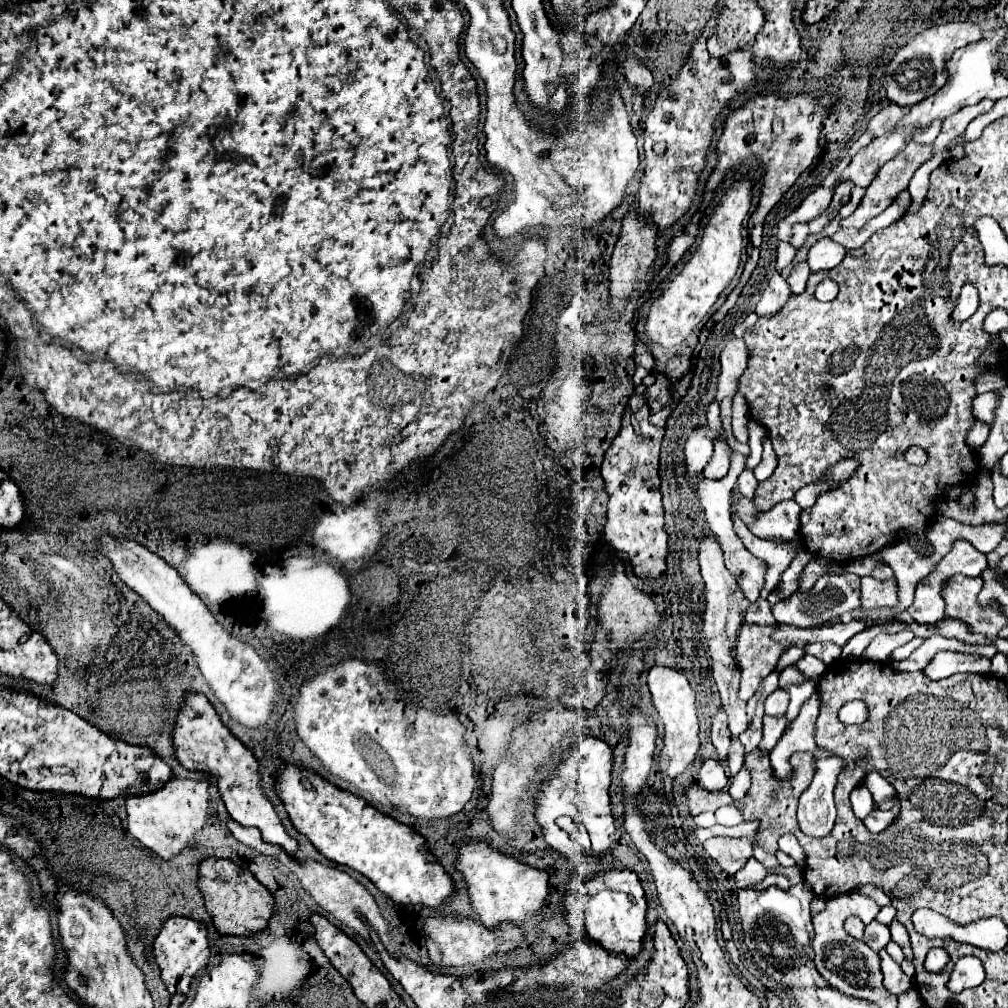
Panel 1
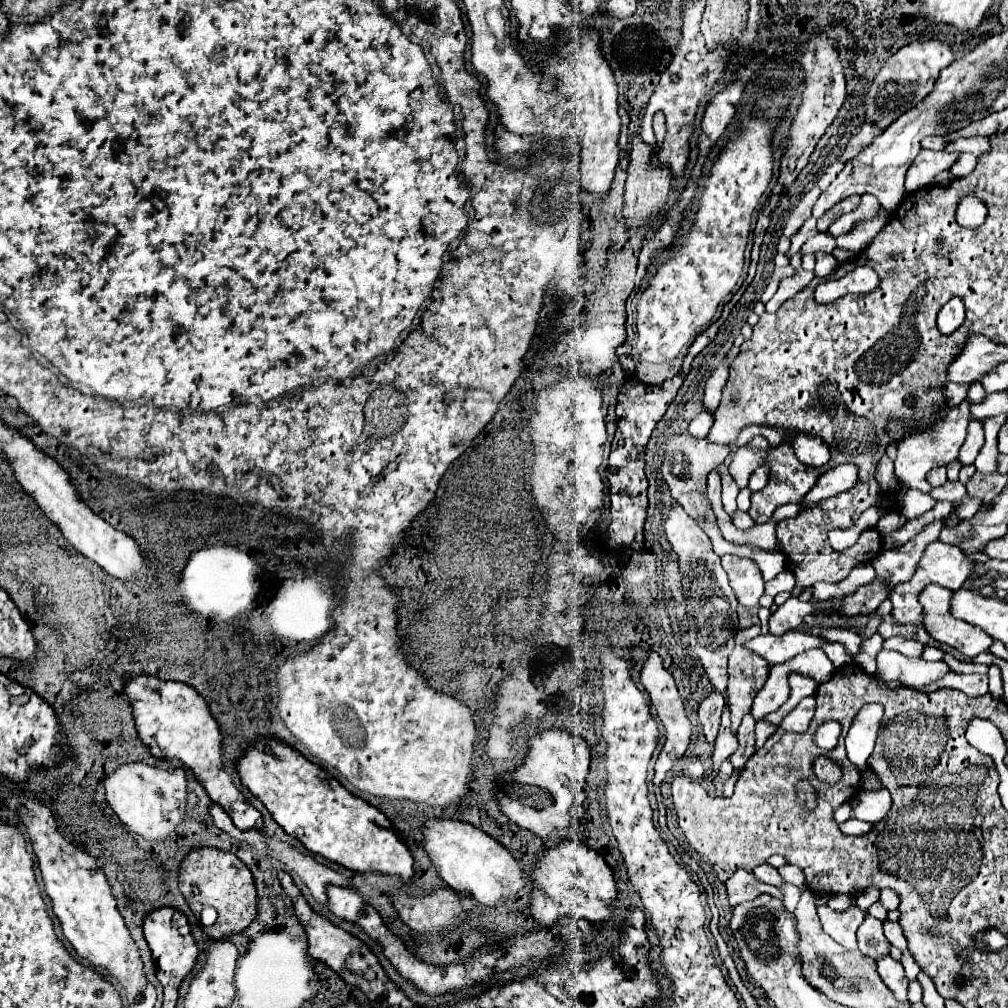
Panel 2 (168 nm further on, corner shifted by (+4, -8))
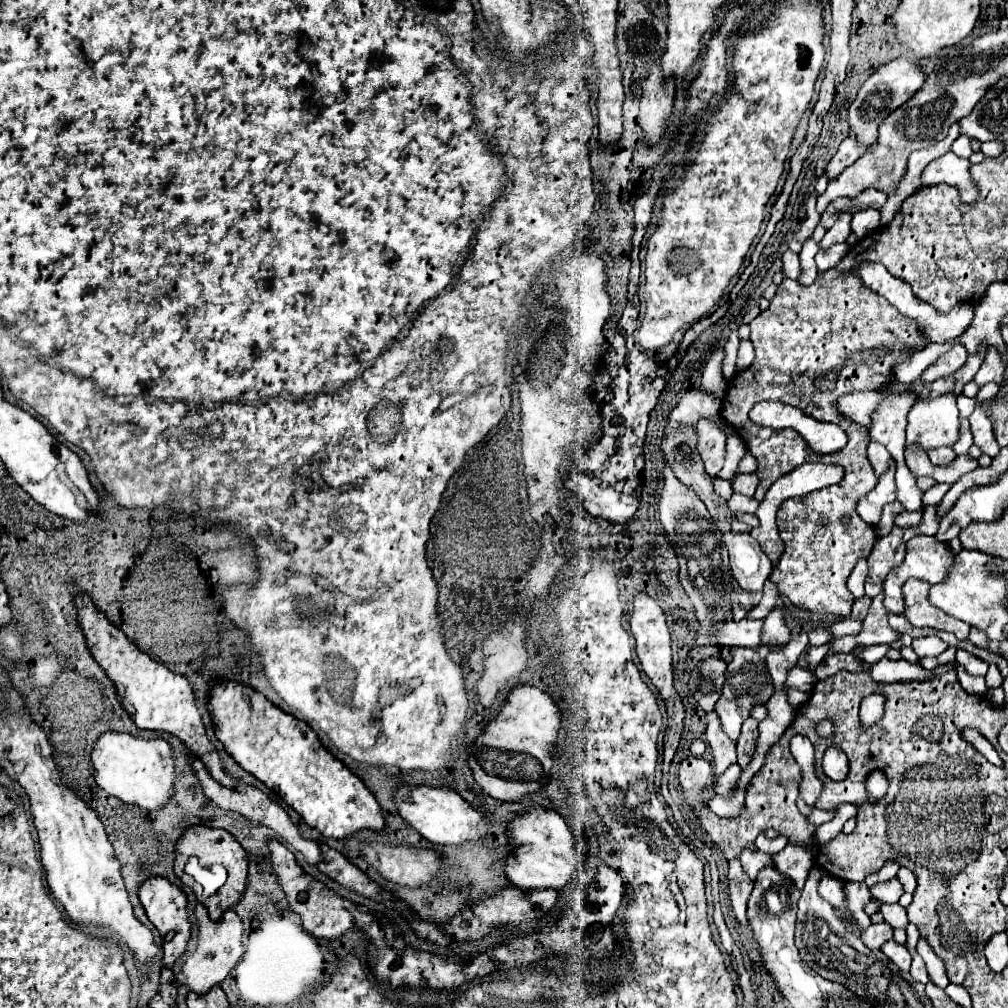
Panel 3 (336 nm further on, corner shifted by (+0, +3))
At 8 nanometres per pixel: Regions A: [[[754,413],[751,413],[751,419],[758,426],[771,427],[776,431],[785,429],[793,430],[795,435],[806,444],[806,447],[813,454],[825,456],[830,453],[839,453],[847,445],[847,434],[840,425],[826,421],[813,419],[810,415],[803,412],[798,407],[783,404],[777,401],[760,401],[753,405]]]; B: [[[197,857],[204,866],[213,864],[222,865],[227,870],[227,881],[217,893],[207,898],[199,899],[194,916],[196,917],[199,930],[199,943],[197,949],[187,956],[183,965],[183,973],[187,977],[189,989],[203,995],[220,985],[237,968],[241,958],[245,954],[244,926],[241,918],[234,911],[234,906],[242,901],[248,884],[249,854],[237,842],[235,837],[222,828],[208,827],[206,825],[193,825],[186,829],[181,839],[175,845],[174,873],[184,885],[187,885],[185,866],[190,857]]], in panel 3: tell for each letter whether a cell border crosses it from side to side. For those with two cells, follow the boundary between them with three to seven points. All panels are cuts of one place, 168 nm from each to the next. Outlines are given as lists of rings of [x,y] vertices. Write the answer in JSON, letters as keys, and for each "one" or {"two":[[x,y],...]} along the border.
{"A":"one","B":{"two":[[200,904],[206,909],[208,916],[215,921],[229,908],[233,908]]}}

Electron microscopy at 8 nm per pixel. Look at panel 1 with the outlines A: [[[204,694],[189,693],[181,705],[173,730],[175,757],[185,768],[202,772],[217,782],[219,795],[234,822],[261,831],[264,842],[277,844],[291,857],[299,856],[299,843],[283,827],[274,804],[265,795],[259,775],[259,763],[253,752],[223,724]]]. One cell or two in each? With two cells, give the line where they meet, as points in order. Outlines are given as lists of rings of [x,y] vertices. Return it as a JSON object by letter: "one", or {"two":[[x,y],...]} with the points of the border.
{"A":"one"}

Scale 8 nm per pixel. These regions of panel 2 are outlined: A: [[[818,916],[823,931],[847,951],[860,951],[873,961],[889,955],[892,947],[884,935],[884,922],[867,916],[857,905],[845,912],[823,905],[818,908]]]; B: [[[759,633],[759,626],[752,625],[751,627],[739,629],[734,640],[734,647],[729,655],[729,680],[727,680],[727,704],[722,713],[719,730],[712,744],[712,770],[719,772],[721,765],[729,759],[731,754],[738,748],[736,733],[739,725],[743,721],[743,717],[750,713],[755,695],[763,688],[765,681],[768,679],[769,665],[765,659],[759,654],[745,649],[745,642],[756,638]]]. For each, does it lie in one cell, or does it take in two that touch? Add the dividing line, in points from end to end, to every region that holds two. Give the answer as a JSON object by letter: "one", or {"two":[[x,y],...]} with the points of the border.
{"A":{"two":[[867,916],[862,920],[855,932],[858,950]]},"B":{"two":[[726,706],[729,713],[731,732],[735,735]]}}

